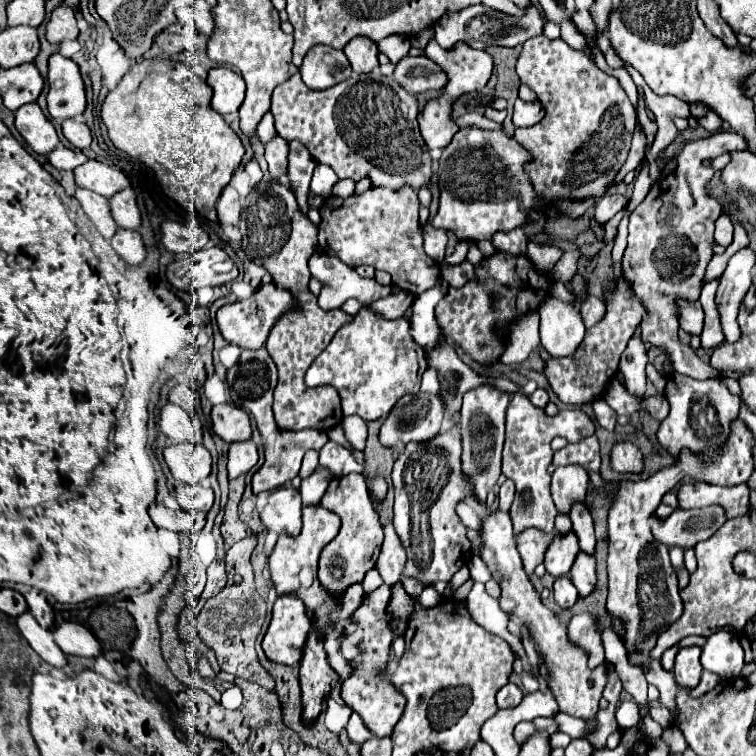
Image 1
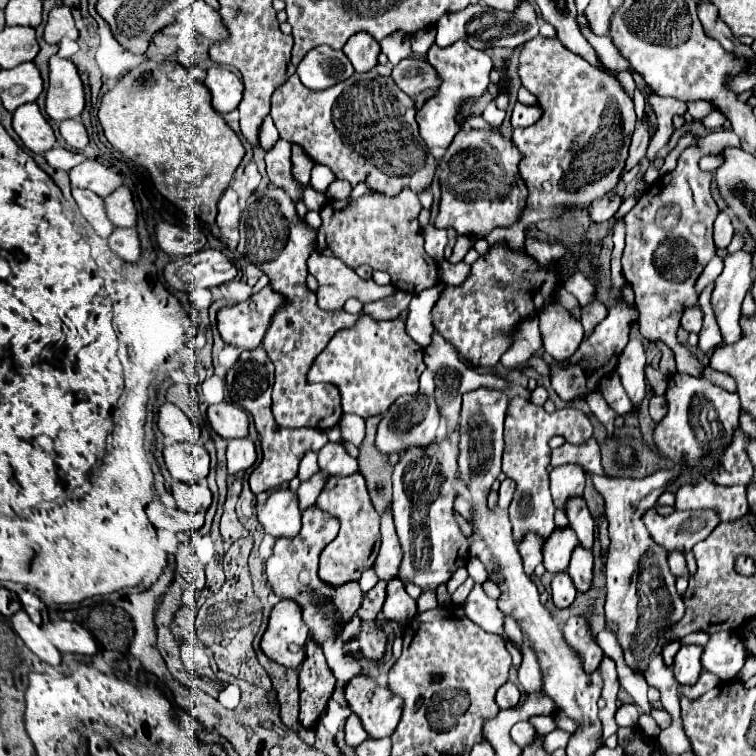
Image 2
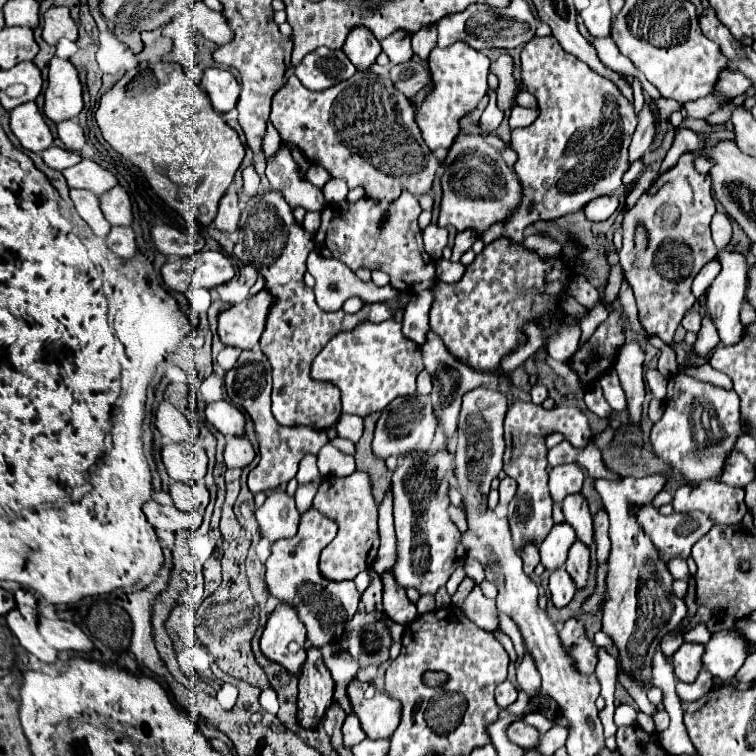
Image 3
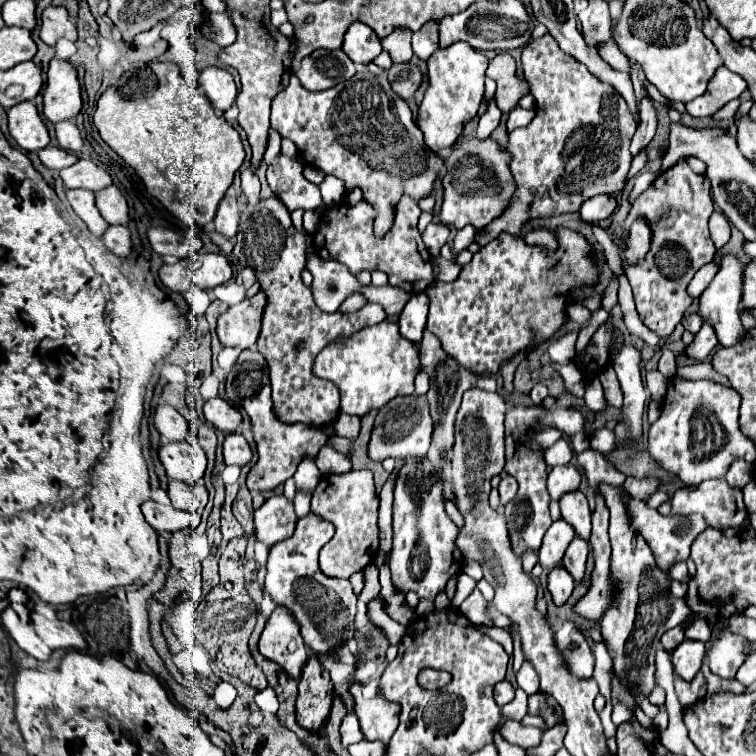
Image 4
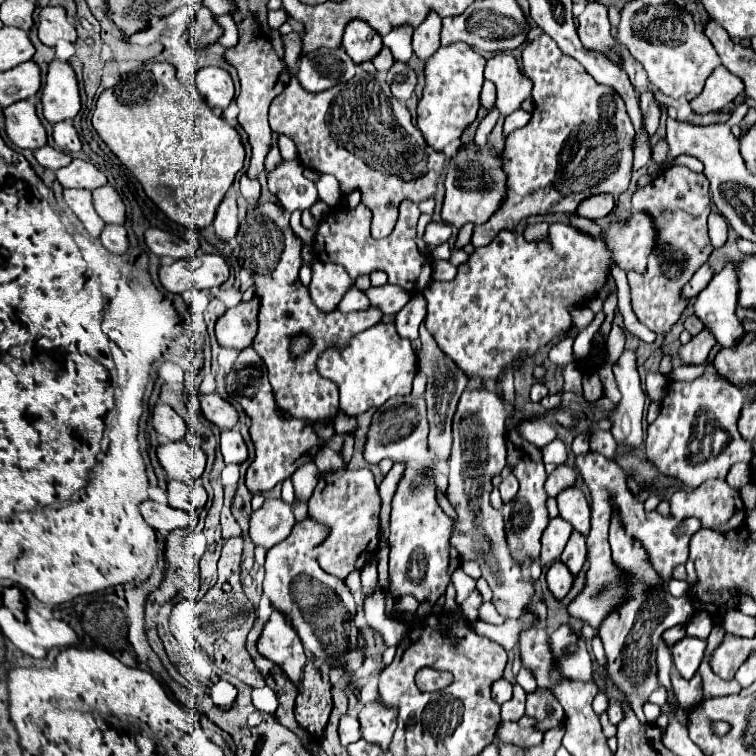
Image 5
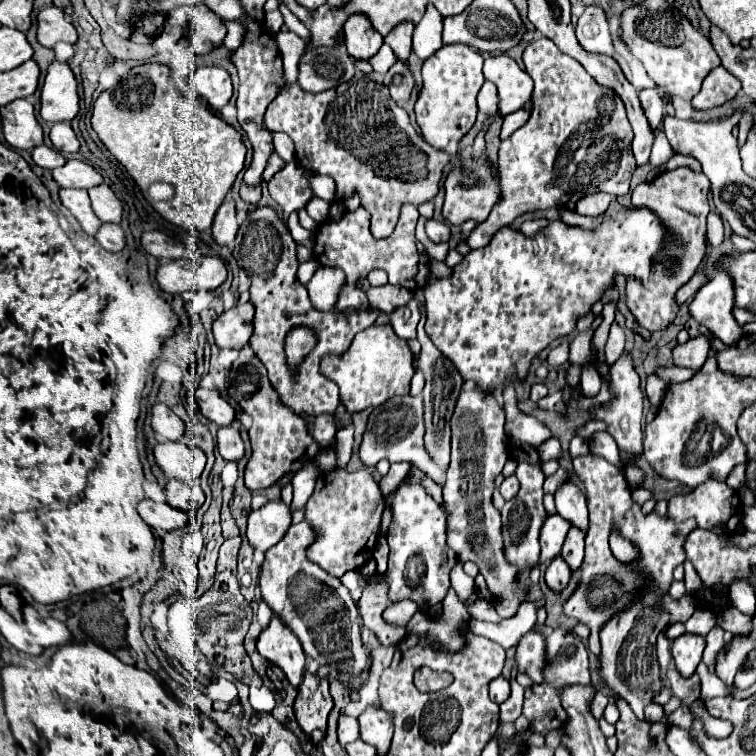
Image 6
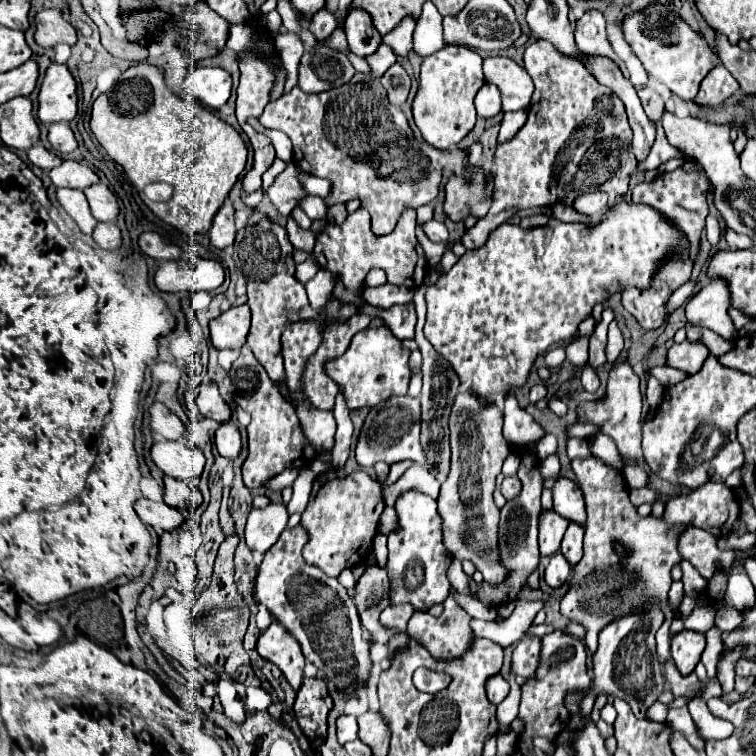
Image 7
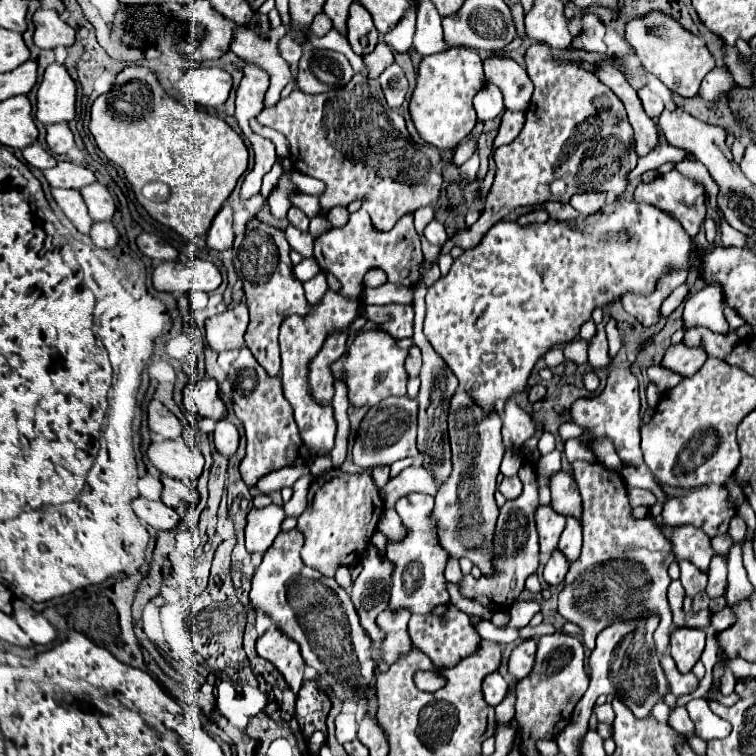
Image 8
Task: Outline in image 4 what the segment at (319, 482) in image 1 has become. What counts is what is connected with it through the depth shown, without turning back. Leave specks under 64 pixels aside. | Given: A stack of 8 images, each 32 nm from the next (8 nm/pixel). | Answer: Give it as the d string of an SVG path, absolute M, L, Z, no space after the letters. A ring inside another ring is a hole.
M302 492L296 494L296 498L294 498L294 510L296 510L296 516L298 516L298 518L302 518L304 514L310 512L310 508L308 508L310 496L312 496L312 494L302 494Z

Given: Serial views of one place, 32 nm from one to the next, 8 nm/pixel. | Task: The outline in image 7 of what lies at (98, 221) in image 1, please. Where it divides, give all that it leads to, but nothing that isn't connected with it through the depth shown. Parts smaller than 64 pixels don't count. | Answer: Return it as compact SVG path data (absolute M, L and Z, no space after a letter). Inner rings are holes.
M58 188L56 190L56 200L68 212L68 216L78 224L78 228L84 234L92 234L92 228L96 226L96 220L90 214L90 208L88 208L88 202L84 200L82 190Z

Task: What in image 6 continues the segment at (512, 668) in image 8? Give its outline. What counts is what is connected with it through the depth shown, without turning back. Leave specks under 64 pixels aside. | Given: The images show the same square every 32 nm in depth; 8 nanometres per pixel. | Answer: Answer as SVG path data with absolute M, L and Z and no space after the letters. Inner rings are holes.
M538 632L524 634L518 642L514 660L520 674L530 676L534 682L540 680L540 668L544 666L544 636Z

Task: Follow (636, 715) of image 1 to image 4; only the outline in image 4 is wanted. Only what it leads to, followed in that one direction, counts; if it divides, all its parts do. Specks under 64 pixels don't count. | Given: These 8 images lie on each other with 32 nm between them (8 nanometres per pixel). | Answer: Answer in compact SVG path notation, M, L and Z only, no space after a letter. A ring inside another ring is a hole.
M616 702L614 706L612 706L612 722L618 726L618 724L622 724L624 720L628 720L628 716L632 714L632 710L628 708L628 706L624 706L624 704L620 704L620 702Z

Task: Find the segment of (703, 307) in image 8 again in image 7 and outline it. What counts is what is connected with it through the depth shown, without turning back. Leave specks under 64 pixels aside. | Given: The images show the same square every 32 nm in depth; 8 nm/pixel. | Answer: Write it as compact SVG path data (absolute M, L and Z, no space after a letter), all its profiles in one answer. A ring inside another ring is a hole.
M714 278L686 302L686 320L710 328L722 338L736 338L736 328L726 314L728 306L728 288L724 288L722 280Z

